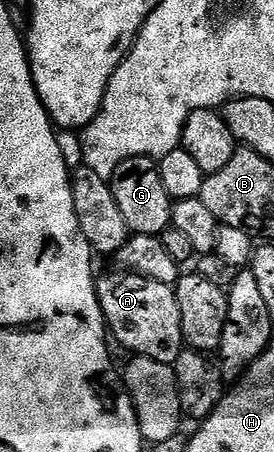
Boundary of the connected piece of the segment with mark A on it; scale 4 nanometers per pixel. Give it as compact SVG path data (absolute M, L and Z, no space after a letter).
M114 272L97 279L98 302L102 305L102 314L106 317L109 333L126 350L131 350L131 355L156 360L165 366L173 366L184 349L182 329L180 328L180 304L174 295L175 287L160 284L151 278L129 272Z

